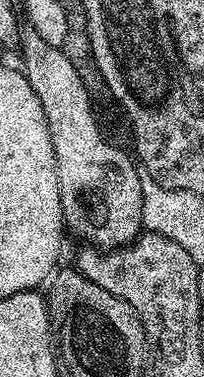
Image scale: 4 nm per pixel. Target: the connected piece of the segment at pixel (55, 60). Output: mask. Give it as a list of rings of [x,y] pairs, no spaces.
[[[24,27],[17,41],[17,48],[23,51],[21,71],[27,77],[29,86],[33,86],[33,94],[37,94],[37,102],[41,102],[41,110],[45,110],[45,122],[49,126],[49,138],[53,142],[53,154],[57,162],[57,182],[63,207],[63,222],[75,236],[83,239],[82,243],[104,250],[124,248],[133,243],[144,231],[141,218],[141,178],[136,161],[126,156],[115,144],[110,144],[103,137],[99,124],[95,121],[95,112],[91,109],[89,86],[77,74],[73,62],[65,58],[62,48],[49,46],[44,42],[37,30]]]

